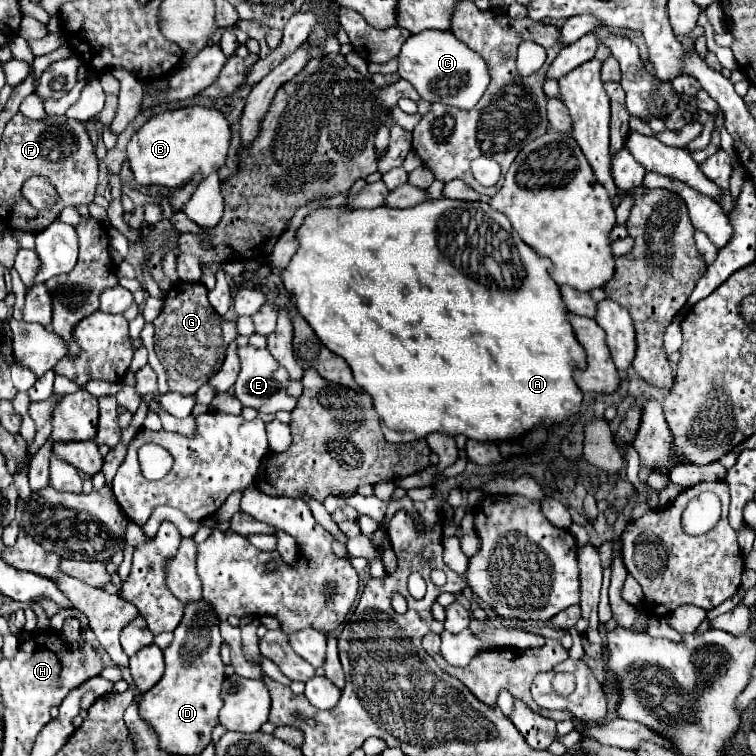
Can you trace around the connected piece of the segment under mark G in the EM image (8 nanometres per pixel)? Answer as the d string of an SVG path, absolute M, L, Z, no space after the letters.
M174 282L164 298L164 308L154 320L156 340L154 350L168 372L168 384L172 392L196 394L196 390L214 376L226 356L226 348L238 338L234 322L220 318L208 302L208 290L202 282Z

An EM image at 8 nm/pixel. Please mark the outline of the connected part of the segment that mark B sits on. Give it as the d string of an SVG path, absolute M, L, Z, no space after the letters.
M188 106L178 110L166 110L158 116L152 116L128 142L128 162L140 184L160 184L166 188L182 188L186 186L194 174L202 174L204 178L212 172L218 172L226 164L226 156L230 150L230 124L222 112L204 108L204 106Z

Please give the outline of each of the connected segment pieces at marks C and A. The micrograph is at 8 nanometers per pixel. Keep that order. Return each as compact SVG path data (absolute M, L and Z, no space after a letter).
M424 30L420 34L410 36L402 44L398 64L400 78L408 80L418 90L422 100L442 102L464 110L474 108L490 82L486 62L480 58L480 54L466 48L466 44L460 42L452 32L442 30Z
M438 198L402 210L386 206L372 210L318 208L298 228L298 242L298 252L292 256L288 268L280 272L284 288L294 296L298 314L302 314L314 328L322 344L348 362L356 384L372 396L374 408L382 420L384 438L388 442L414 442L432 432L444 432L448 436L464 434L466 438L478 442L512 442L526 436L536 426L546 426L552 430L572 414L580 412L584 394L574 382L574 370L586 368L586 352L570 326L568 308L562 300L560 286L550 276L550 260L540 258L530 246L526 246L512 228L510 220L492 210L488 204Z

